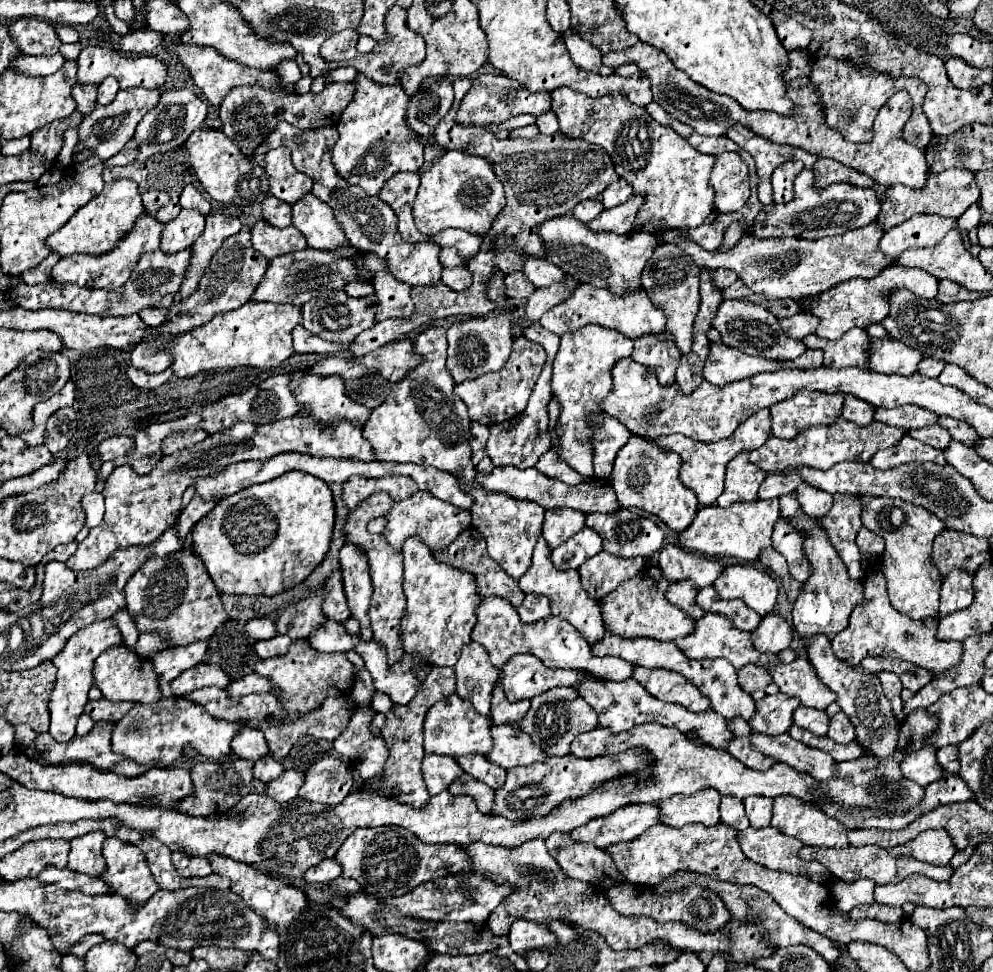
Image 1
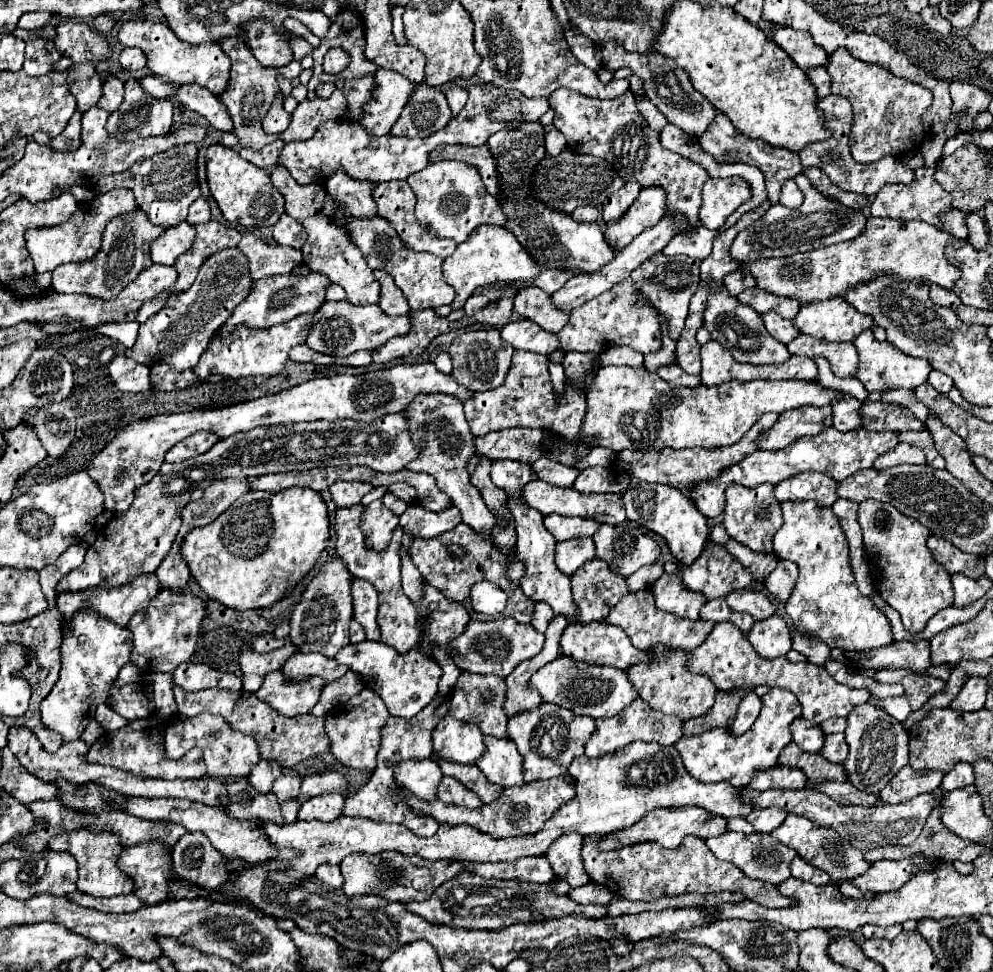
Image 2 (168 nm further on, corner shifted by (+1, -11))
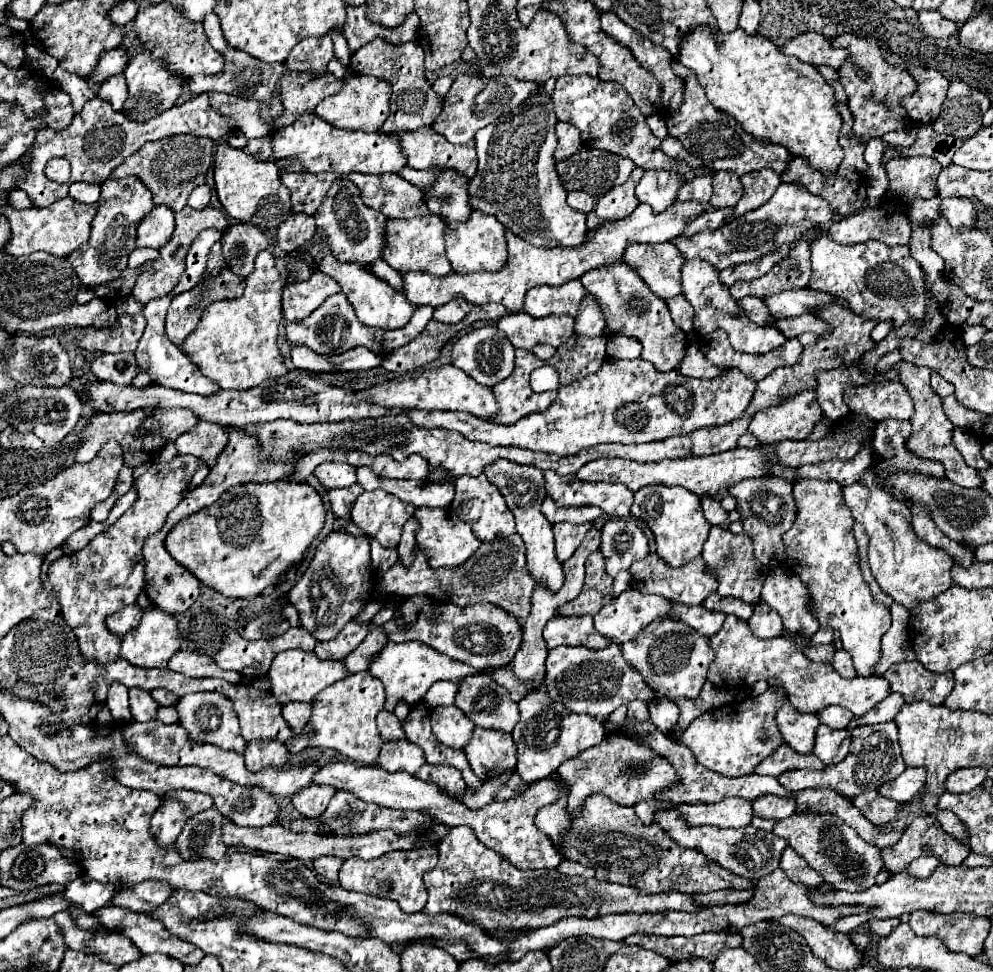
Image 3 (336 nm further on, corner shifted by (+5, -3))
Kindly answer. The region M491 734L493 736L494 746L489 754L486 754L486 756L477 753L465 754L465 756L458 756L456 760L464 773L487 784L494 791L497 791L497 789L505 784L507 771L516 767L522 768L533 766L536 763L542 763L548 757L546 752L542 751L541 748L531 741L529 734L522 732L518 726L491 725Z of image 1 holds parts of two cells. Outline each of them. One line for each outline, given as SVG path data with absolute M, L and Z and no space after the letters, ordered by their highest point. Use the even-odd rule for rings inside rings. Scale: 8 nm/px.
M491 725L494 746L486 754L489 762L499 764L509 771L516 767L533 766L545 761L548 755L531 741L529 734L516 726Z
M477 753L465 754L465 756L458 756L456 760L464 773L487 784L494 791L506 782L507 770L499 764L489 762L486 756Z

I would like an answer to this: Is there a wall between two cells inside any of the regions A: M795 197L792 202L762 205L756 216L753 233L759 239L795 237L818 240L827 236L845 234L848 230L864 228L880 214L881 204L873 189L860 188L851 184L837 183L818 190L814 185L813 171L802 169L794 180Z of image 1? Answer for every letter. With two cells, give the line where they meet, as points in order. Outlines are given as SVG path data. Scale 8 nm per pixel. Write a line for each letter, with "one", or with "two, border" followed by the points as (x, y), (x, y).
A: one

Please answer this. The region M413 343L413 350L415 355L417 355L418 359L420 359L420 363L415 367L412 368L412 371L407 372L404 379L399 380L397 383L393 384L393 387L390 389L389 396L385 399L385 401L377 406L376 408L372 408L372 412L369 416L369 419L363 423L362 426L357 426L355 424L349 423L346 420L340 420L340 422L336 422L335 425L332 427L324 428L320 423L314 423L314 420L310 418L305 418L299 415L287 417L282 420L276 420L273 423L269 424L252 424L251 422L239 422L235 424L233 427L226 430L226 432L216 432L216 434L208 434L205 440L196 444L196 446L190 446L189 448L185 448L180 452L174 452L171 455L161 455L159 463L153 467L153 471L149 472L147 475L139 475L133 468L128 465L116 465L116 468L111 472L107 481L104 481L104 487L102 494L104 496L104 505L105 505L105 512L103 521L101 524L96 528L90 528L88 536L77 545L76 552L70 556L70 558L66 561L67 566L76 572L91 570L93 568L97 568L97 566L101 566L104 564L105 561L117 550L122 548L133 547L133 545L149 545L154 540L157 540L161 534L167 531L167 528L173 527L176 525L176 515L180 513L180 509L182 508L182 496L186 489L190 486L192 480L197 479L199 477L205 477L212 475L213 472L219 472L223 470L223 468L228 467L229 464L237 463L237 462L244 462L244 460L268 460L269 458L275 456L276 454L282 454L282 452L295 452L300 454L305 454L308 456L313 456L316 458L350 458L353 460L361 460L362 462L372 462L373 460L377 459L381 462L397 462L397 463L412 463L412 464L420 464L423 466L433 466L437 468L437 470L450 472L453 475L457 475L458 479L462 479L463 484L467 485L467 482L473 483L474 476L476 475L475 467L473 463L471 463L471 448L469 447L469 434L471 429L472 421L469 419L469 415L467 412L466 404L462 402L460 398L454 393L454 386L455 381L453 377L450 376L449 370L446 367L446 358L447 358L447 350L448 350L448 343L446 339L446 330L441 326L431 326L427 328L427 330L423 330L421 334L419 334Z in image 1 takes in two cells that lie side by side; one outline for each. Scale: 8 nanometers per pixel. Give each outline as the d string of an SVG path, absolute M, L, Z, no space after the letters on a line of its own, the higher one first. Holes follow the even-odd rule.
M431 326L412 343L420 363L407 372L404 379L393 384L380 406L372 408L369 419L362 425L363 437L371 444L375 459L381 462L433 466L457 475L465 485L469 480L473 483L476 470L471 463L468 442L472 421L466 404L454 393L456 383L446 367L446 330Z
M299 415L276 420L269 424L252 424L251 422L239 422L226 432L216 432L208 434L205 440L190 446L180 452L171 455L161 455L159 463L153 467L153 471L147 475L139 475L128 465L116 465L107 481L104 481L102 494L104 496L105 512L103 521L96 528L90 528L88 536L77 545L76 552L66 561L67 566L76 572L91 570L101 566L117 550L133 547L133 545L149 545L157 540L167 528L176 525L176 515L182 508L182 496L190 486L192 480L199 477L212 475L219 472L229 464L244 462L244 460L268 460L276 454L282 452L295 452L313 456L316 458L350 458L361 460L362 462L372 462L375 455L371 444L365 440L362 434L362 426L349 423L346 420L336 422L332 427L324 428L320 423Z

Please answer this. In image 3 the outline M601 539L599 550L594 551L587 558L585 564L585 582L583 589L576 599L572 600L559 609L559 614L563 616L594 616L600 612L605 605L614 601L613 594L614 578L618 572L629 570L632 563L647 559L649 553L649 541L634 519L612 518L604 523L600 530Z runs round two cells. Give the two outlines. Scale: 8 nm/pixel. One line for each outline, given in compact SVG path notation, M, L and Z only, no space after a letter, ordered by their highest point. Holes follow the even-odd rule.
M612 518L599 531L599 550L610 577L616 578L618 572L629 570L632 563L647 559L650 554L649 541L632 518Z
M594 551L585 564L585 582L576 599L559 609L563 616L594 616L605 605L614 601L614 578L606 573L604 556Z

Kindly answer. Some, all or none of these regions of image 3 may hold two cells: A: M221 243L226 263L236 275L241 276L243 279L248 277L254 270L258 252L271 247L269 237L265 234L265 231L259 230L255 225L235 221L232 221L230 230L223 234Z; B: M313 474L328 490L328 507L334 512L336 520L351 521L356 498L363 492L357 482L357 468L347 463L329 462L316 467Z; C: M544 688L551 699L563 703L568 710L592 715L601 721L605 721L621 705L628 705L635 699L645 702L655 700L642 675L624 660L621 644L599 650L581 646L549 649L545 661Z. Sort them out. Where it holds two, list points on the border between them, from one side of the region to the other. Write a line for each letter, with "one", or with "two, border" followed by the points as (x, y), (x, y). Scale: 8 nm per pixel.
A: one
B: two, border (357, 482), (342, 488), (331, 488), (328, 490)
C: one

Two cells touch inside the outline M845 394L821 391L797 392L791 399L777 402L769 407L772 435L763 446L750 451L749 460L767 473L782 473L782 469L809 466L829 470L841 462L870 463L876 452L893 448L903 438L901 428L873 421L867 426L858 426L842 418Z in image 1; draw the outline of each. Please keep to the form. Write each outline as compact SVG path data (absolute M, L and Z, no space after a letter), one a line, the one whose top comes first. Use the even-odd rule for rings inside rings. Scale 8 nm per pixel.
M821 391L797 392L797 395L791 396L791 399L777 402L769 407L772 436L784 440L794 440L802 430L810 426L829 426L834 421L842 418L842 408L845 400L845 394L840 392L826 393Z
M839 418L829 426L810 426L802 430L794 440L784 440L770 435L767 442L756 450L750 451L749 460L767 473L782 473L782 469L809 466L818 470L829 470L841 462L870 463L876 452L893 448L903 438L901 428L873 421L867 426L858 426L850 420Z

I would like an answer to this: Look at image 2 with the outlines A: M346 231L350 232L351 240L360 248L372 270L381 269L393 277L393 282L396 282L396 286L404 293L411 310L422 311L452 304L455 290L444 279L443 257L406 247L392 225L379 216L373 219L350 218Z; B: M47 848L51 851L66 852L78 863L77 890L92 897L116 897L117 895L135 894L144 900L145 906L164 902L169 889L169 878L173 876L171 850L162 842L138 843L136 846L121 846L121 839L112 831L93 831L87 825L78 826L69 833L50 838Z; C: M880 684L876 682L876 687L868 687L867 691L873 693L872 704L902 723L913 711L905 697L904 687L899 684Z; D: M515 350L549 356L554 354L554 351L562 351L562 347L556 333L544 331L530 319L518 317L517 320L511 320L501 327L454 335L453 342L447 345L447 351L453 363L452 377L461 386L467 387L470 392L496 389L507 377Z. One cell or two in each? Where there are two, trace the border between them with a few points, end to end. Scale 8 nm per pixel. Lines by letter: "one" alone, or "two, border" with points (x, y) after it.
A: one
B: two, border (125, 846), (118, 858), (118, 866), (131, 878), (134, 884), (134, 893)
C: two, border (903, 694), (888, 696), (873, 700)
D: two, border (500, 327), (499, 333), (501, 338), (514, 350)

